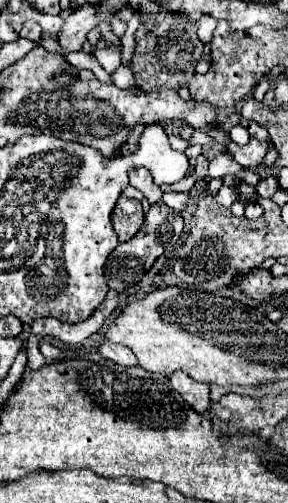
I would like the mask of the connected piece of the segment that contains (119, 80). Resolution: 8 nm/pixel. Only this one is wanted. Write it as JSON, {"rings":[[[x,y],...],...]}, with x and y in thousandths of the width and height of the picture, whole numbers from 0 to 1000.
{"rings":[[[417,129],[403,141],[385,149],[392,165],[413,175],[434,179],[486,179],[472,167],[462,147],[444,131]]]}

